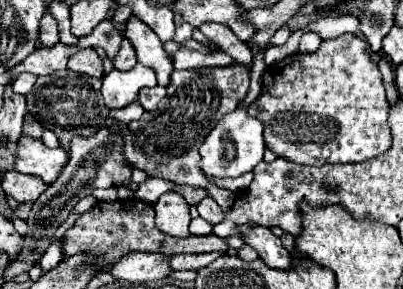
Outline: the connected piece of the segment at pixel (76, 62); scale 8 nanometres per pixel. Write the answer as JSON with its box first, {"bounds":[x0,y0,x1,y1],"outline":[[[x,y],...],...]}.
{"bounds":[68,48,104,78],"outline":[[[84,48],[78,50],[70,60],[68,60],[68,68],[80,74],[88,74],[94,78],[102,78],[104,70],[102,70],[102,58],[92,50],[92,48]]]}

